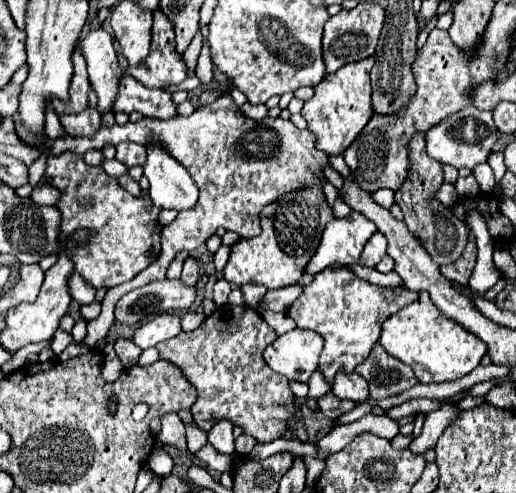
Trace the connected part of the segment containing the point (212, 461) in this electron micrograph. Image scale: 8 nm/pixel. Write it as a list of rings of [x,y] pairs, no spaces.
[[[205,444],[205,448],[201,448],[195,454],[205,466],[217,470],[217,472],[229,472],[231,470],[231,456],[225,456],[221,452],[217,452],[211,444]]]

